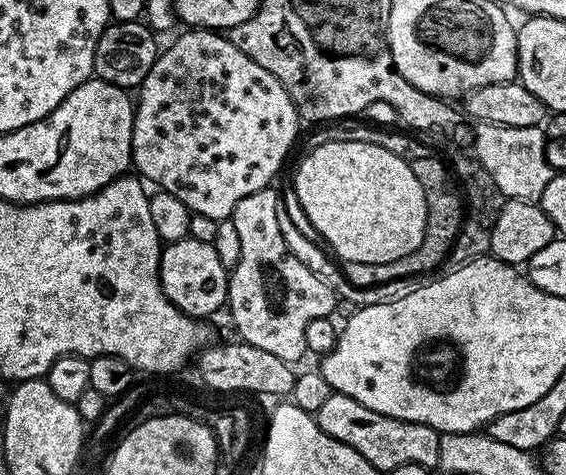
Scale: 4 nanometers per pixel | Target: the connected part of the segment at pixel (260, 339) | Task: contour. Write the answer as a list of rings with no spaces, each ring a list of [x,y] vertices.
[[[273,186],[252,193],[252,197],[244,197],[244,201],[236,205],[232,218],[236,234],[240,237],[240,261],[229,272],[228,312],[230,311],[230,319],[238,330],[237,338],[248,345],[256,345],[256,349],[273,353],[284,363],[294,365],[301,355],[307,354],[304,329],[308,329],[308,321],[316,321],[316,317],[333,316],[336,292],[304,260],[297,259],[290,252],[290,247],[282,236],[284,223],[280,218],[280,195]]]

